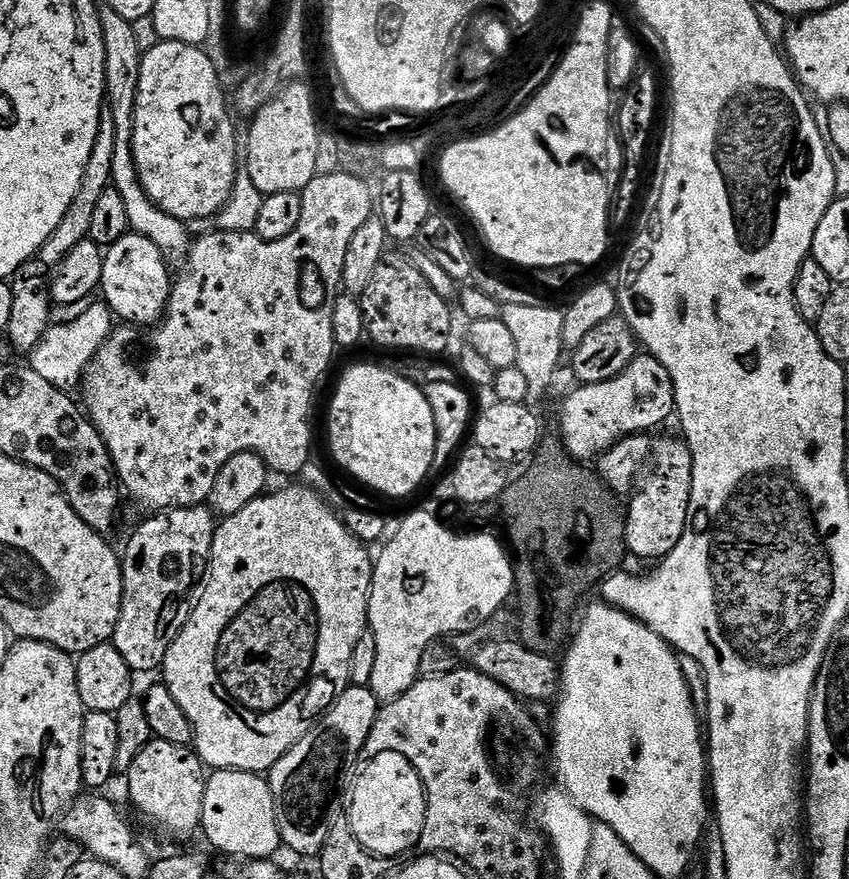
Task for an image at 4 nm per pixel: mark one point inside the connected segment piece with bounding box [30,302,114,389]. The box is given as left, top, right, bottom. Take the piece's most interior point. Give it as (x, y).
(62, 354)

